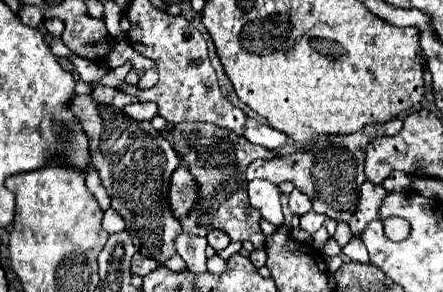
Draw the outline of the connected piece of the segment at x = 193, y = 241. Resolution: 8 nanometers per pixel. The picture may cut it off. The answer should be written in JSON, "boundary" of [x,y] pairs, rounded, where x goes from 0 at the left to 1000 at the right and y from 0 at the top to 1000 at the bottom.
{"boundary":[[[409,798],[395,818],[400,866],[413,880],[413,894],[422,901],[422,921],[436,928],[436,935],[467,928],[467,914],[463,914],[463,887],[467,887],[463,880],[463,846],[467,846],[467,818],[463,812]]]}

